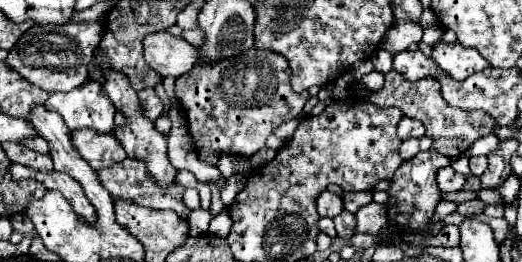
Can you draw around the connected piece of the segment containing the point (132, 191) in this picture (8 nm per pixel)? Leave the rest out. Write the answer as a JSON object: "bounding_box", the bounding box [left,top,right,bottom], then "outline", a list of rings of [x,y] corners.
{"bounding_box":[97,158,189,218],"outline":[[[125,158],[121,164],[113,166],[113,168],[103,168],[97,172],[99,182],[105,186],[105,190],[111,194],[113,200],[127,200],[133,202],[137,206],[145,206],[145,208],[155,208],[155,210],[175,210],[181,218],[189,218],[189,208],[183,202],[183,194],[185,194],[185,186],[173,182],[169,188],[161,188],[155,178],[149,174],[147,164],[143,160],[137,158]]]}

